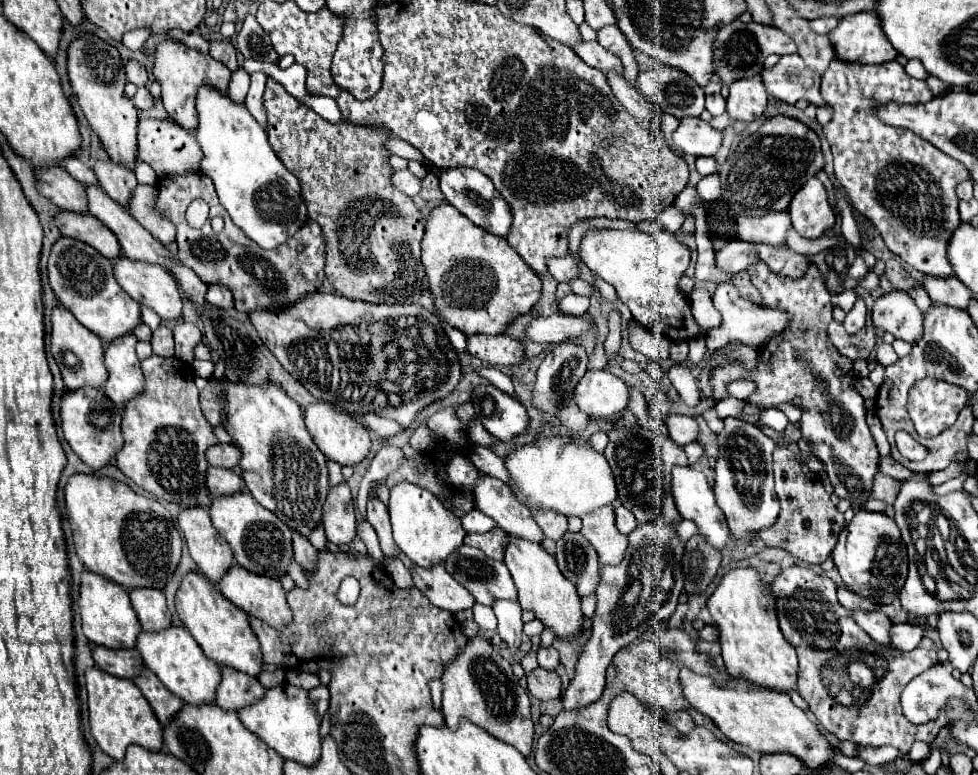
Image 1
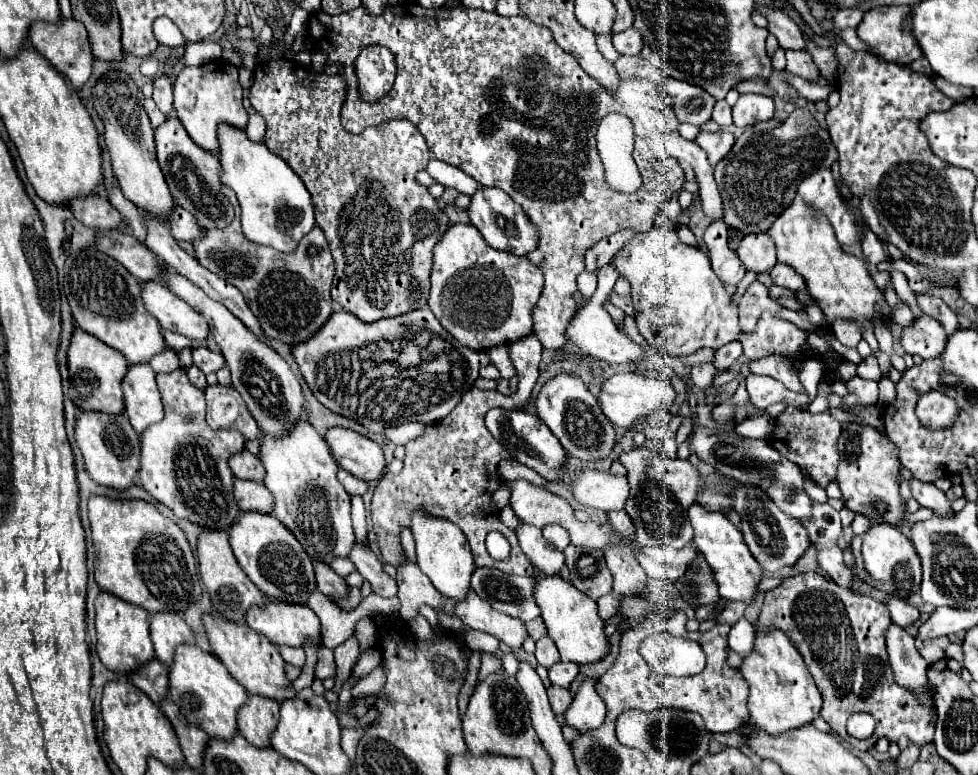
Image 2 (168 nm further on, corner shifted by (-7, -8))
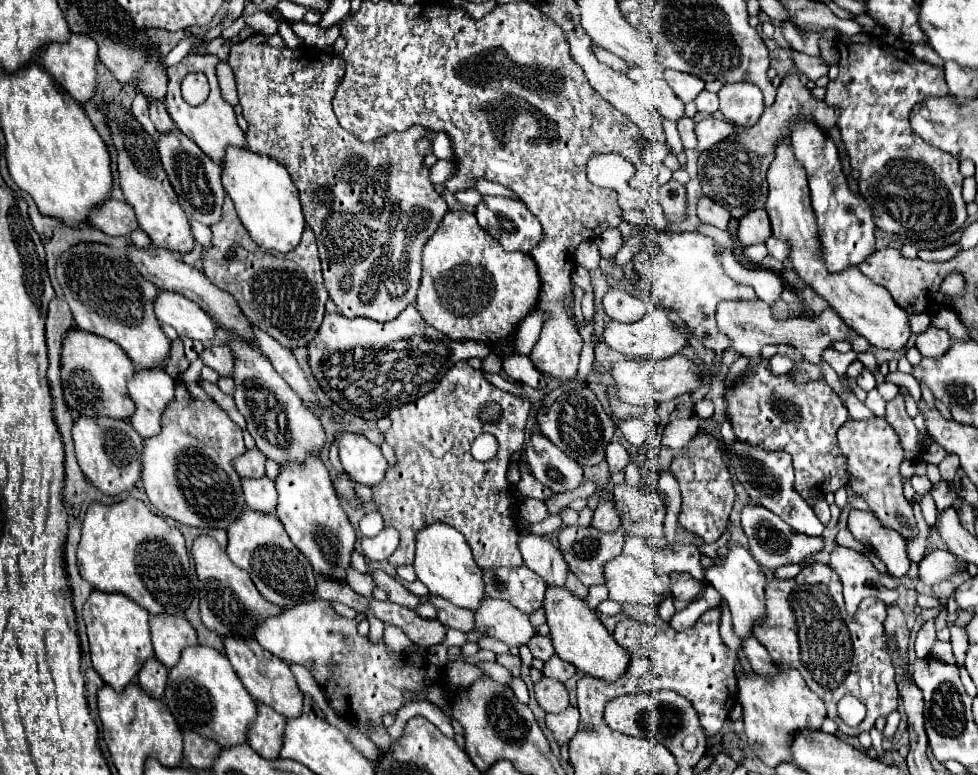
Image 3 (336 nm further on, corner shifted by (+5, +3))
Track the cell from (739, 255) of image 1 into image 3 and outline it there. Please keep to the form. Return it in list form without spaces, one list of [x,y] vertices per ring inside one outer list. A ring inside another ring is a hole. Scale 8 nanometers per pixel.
[[[764,210],[748,212],[738,224],[738,242],[742,248],[754,246],[754,244],[764,244],[772,236],[770,230],[770,220]]]

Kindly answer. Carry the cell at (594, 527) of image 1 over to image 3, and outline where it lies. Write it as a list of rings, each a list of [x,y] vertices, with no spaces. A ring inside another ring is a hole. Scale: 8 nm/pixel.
[[[616,556],[604,566],[604,586],[614,602],[658,608],[658,604],[668,596],[668,590],[654,578],[656,576],[632,556]]]

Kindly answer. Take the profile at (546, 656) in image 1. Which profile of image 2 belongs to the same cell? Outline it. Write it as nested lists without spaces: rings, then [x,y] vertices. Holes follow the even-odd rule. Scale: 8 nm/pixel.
[[[556,663],[550,667],[550,681],[552,685],[560,685],[560,687],[570,687],[570,683],[574,681],[574,677],[578,675],[578,665],[576,663]]]

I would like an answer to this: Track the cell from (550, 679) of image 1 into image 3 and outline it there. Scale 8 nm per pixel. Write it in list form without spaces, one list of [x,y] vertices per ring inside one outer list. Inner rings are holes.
[[[542,676],[542,680],[534,684],[534,694],[536,694],[538,704],[546,712],[562,712],[568,706],[568,692],[566,692],[566,688],[564,688],[562,682],[558,682],[554,678]]]

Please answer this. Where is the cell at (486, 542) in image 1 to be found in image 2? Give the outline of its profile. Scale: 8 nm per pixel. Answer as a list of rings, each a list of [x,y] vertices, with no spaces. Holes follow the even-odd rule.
[[[528,335],[520,341],[510,343],[508,353],[516,363],[516,375],[518,375],[516,393],[506,397],[498,391],[484,391],[472,387],[470,391],[466,391],[464,399],[450,415],[446,415],[444,419],[432,425],[428,423],[420,437],[406,443],[406,457],[402,471],[398,475],[386,473],[384,479],[380,479],[380,483],[376,485],[370,505],[370,515],[372,515],[374,531],[378,535],[378,545],[384,563],[396,567],[396,563],[404,559],[400,533],[402,529],[410,529],[410,515],[422,509],[426,515],[448,519],[462,529],[462,533],[466,535],[472,547],[476,567],[494,567],[512,575],[534,575],[532,563],[520,551],[516,533],[512,533],[508,527],[500,523],[500,511],[492,505],[492,493],[502,483],[502,477],[498,473],[498,463],[504,459],[512,459],[512,455],[508,455],[508,451],[500,443],[496,443],[496,439],[484,425],[484,417],[494,407],[506,411],[528,407],[532,387],[538,379],[542,343],[540,339],[536,339],[536,335]],[[490,531],[500,531],[508,539],[510,543],[508,559],[496,561],[488,555],[484,539]]]

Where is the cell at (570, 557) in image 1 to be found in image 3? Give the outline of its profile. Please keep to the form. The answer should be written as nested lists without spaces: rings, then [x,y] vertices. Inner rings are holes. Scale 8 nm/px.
[[[568,526],[558,534],[558,544],[560,544],[560,552],[570,568],[570,572],[584,584],[584,586],[596,586],[596,584],[604,584],[604,576],[602,576],[602,568],[604,564],[612,558],[618,556],[622,552],[622,540],[624,538],[624,530],[620,528],[616,534],[604,534],[596,528],[580,528],[580,526]]]

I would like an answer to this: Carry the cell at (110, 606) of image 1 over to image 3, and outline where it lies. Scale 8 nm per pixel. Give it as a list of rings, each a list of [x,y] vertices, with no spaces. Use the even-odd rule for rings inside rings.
[[[94,590],[84,604],[84,622],[90,638],[92,666],[116,692],[122,692],[122,688],[136,678],[142,664],[154,656],[148,618],[150,614],[124,594],[106,594]]]

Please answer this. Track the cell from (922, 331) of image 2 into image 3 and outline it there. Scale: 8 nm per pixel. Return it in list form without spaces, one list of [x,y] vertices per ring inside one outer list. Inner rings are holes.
[[[928,326],[924,332],[916,336],[916,348],[920,350],[922,356],[932,356],[932,358],[942,356],[950,344],[952,344],[952,338],[948,336],[948,332],[936,326]]]

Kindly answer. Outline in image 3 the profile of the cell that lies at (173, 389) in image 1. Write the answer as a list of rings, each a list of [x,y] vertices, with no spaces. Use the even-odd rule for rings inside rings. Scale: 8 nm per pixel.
[[[196,382],[176,384],[176,396],[162,414],[162,430],[156,436],[144,438],[142,448],[142,484],[152,506],[166,518],[174,518],[186,526],[198,528],[228,528],[228,524],[242,512],[244,498],[240,476],[232,468],[232,460],[244,452],[242,428],[230,420]]]

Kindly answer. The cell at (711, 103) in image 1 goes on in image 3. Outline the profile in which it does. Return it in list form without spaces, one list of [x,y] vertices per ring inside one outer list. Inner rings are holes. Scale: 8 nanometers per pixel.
[[[704,90],[696,98],[696,106],[698,106],[698,112],[702,116],[712,116],[712,114],[718,112],[718,96],[712,94],[712,92],[708,92],[708,90]]]

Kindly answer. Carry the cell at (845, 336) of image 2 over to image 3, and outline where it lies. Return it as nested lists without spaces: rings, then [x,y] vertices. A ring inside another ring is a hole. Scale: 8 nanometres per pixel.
[[[752,300],[752,302],[722,302],[720,308],[718,308],[718,312],[716,312],[716,318],[718,318],[718,330],[724,336],[728,336],[732,348],[740,356],[748,358],[748,368],[746,368],[748,374],[752,374],[752,370],[756,370],[760,366],[756,362],[762,360],[760,350],[764,346],[786,342],[786,344],[796,346],[804,354],[804,358],[808,362],[814,362],[814,364],[822,366],[828,384],[832,384],[832,378],[838,378],[838,374],[828,364],[824,364],[820,360],[820,352],[824,348],[828,348],[828,344],[832,344],[836,340],[844,340],[844,338],[852,342],[852,350],[854,352],[864,352],[868,348],[868,342],[862,336],[858,336],[856,332],[852,332],[852,328],[844,326],[844,322],[836,316],[836,312],[830,312],[830,308],[826,308],[818,318],[812,318],[812,320],[806,318],[806,316],[800,316],[796,320],[782,320],[782,322],[778,322],[778,320],[772,320],[768,304],[764,304],[762,300]]]

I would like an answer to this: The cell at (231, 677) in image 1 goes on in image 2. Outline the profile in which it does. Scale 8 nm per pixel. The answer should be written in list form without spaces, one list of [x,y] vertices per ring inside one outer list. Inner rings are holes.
[[[248,695],[248,703],[240,709],[240,733],[252,745],[266,749],[270,747],[272,731],[280,719],[280,705],[274,699]]]

